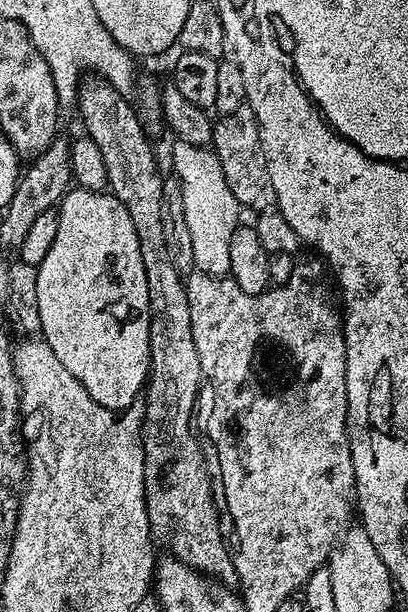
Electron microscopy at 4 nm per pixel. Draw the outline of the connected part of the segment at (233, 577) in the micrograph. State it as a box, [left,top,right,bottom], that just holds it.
[76,77,237,585]

